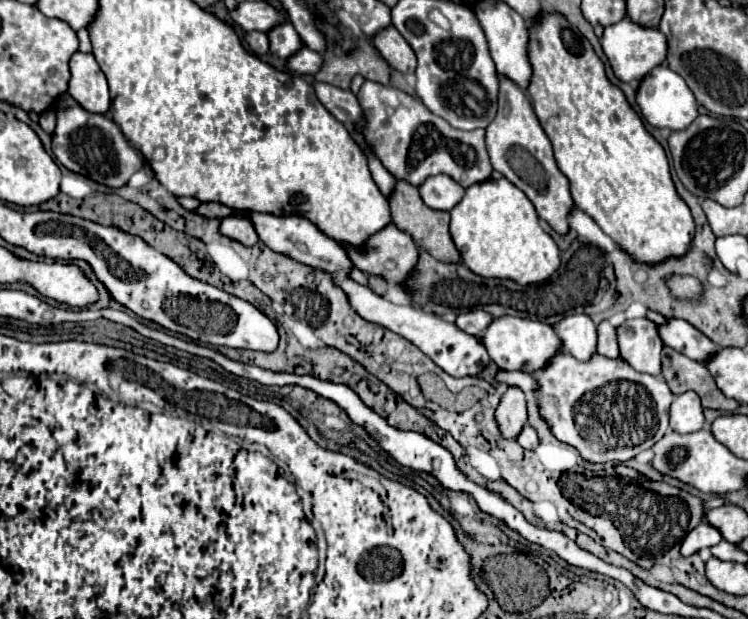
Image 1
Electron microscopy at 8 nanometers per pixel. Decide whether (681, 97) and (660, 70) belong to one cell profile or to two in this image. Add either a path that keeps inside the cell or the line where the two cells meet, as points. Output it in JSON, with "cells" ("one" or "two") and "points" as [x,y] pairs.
{"cells":"one","points":[[681,94]]}

